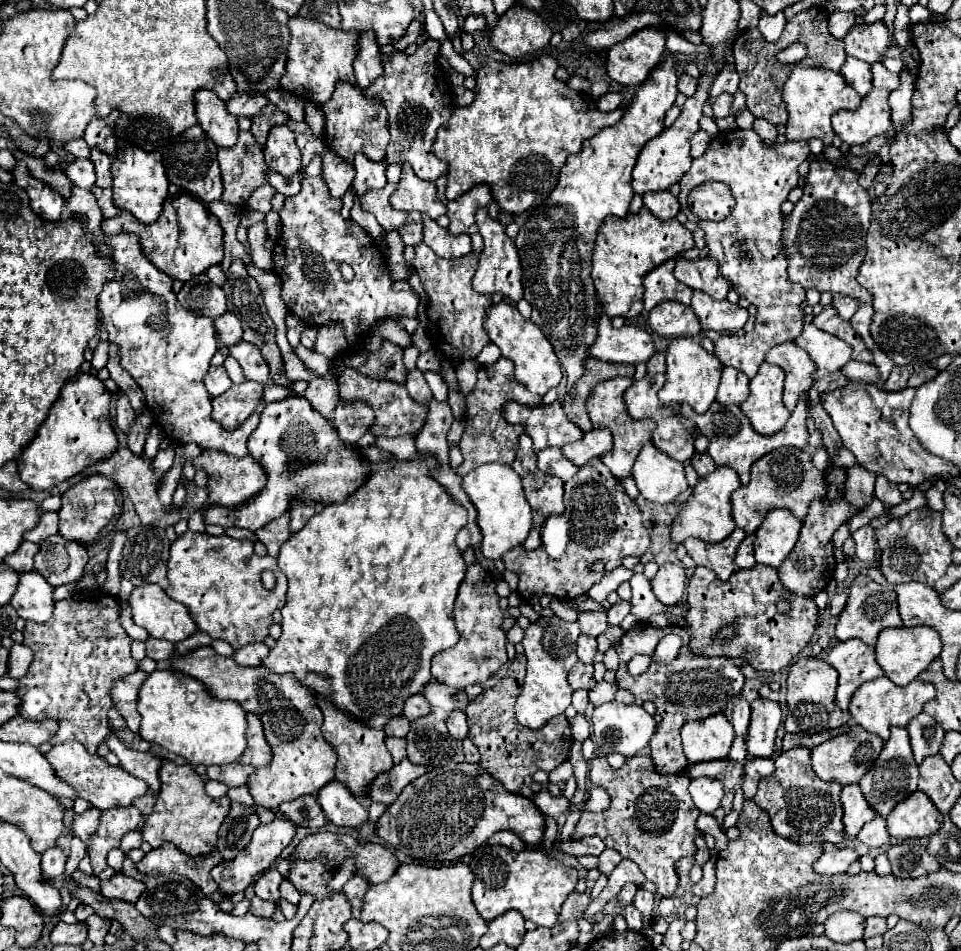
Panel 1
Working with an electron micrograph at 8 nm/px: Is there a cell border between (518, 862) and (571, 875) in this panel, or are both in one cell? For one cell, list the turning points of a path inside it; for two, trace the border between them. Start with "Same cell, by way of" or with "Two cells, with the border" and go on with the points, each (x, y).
Same cell, by way of (525, 858)

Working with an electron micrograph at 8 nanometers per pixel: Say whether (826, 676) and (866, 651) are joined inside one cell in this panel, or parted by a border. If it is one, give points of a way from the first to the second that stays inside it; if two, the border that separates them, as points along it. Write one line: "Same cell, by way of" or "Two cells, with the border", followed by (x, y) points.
Two cells, with the border (821, 656), (838, 671), (835, 703), (841, 711), (848, 710)

